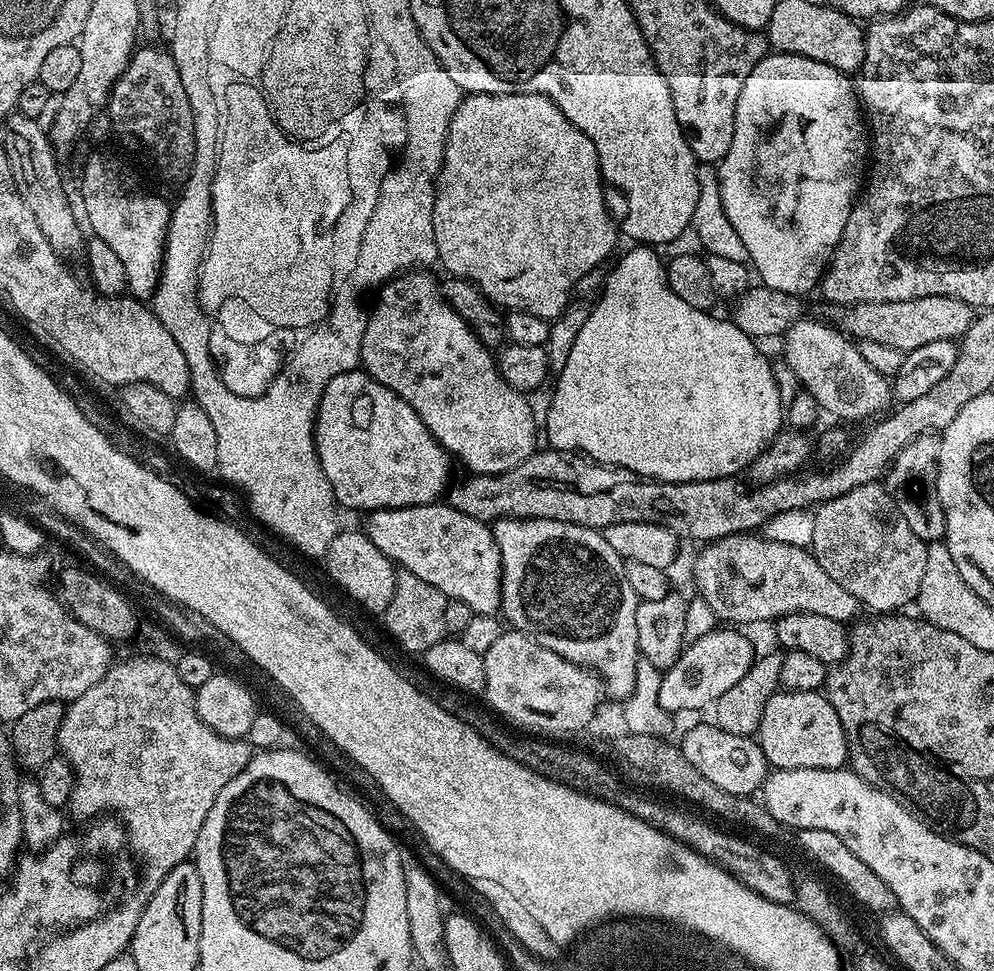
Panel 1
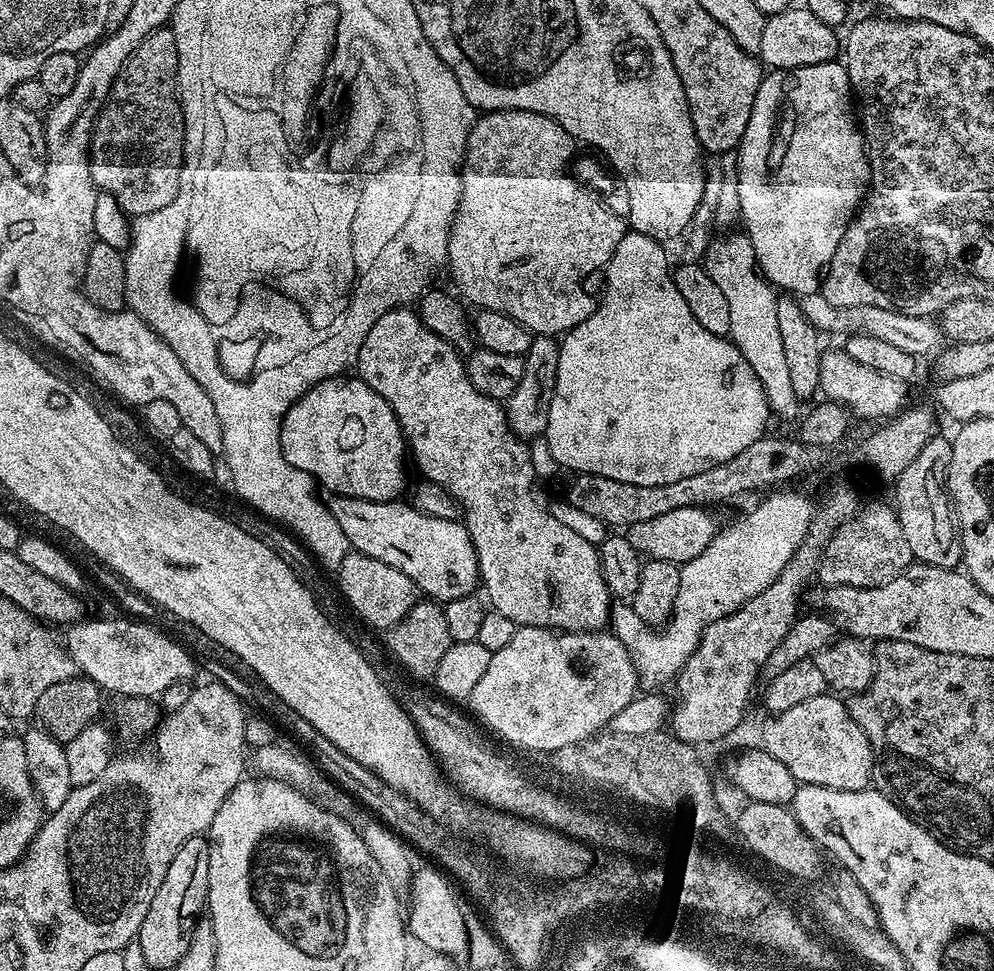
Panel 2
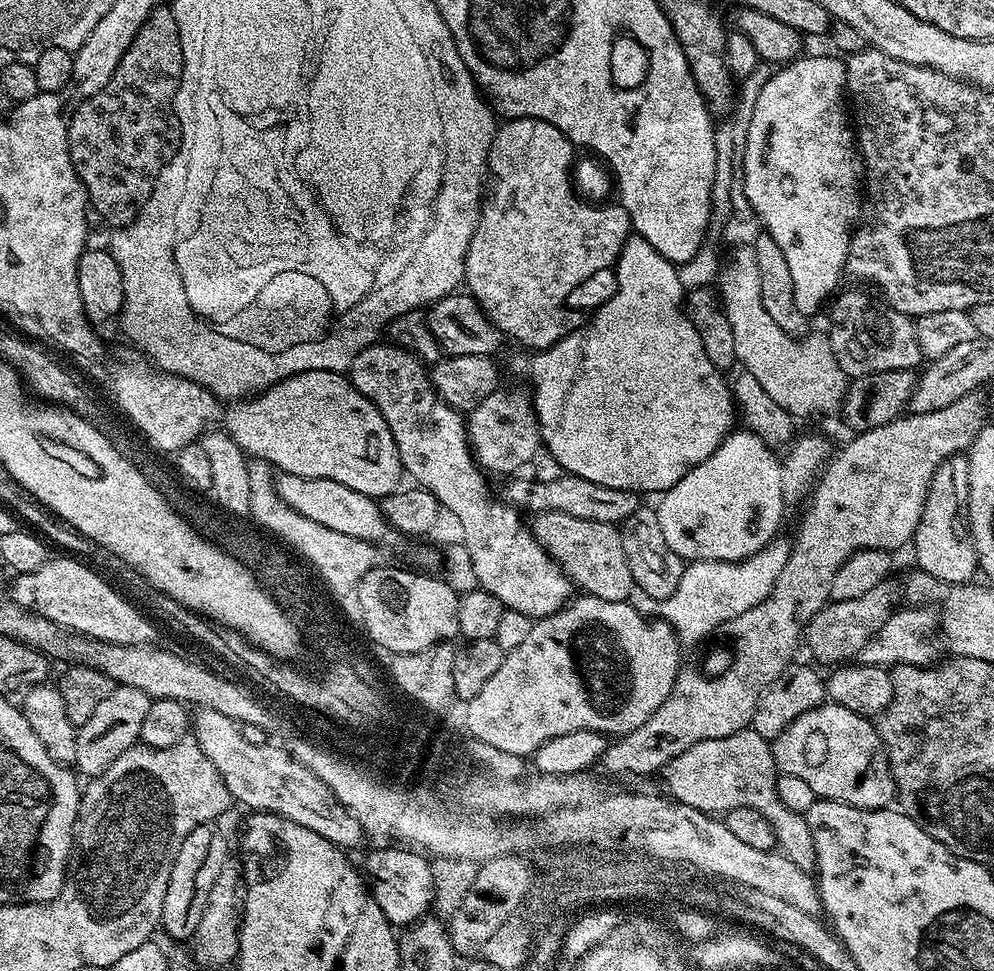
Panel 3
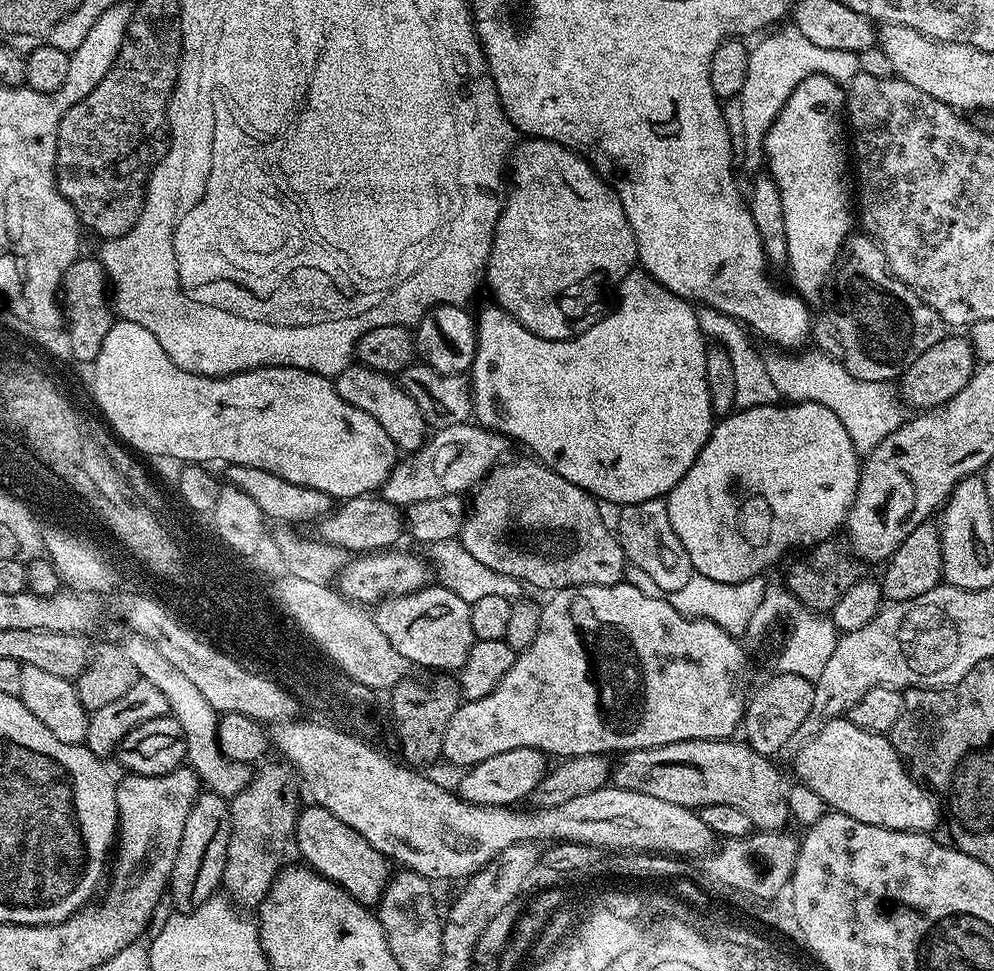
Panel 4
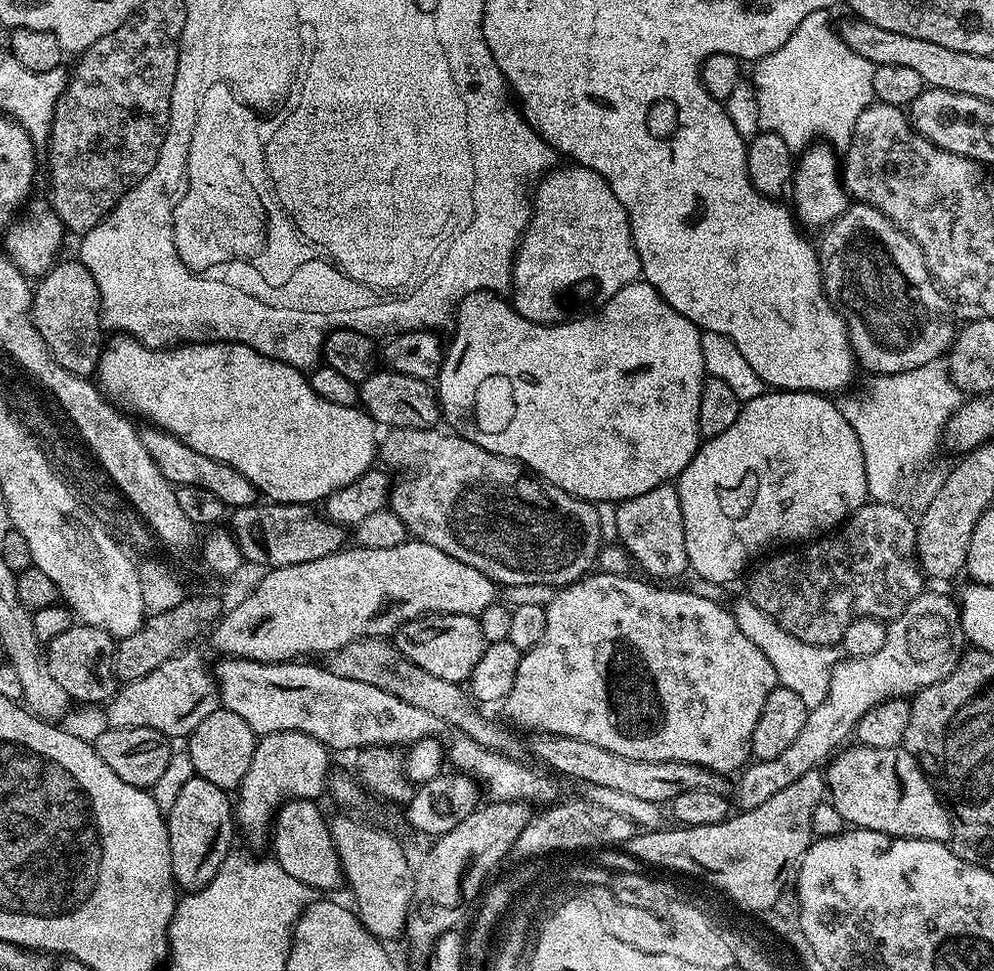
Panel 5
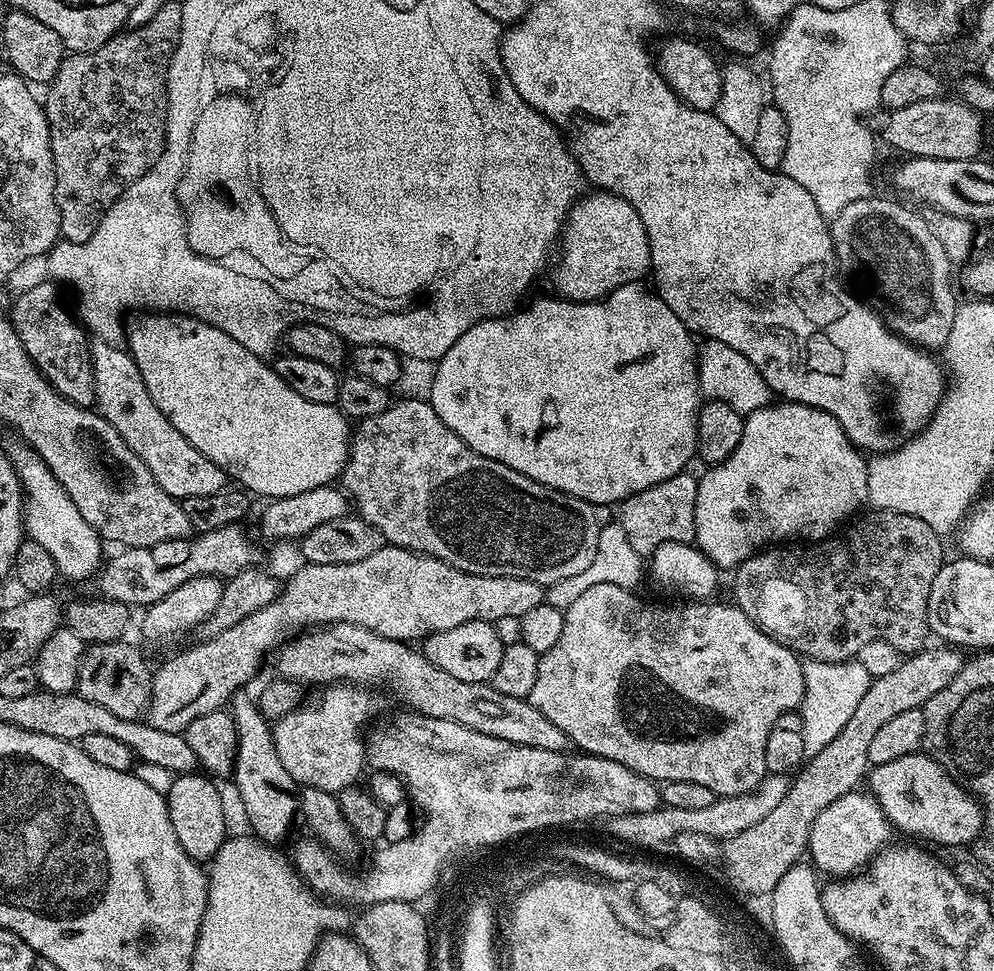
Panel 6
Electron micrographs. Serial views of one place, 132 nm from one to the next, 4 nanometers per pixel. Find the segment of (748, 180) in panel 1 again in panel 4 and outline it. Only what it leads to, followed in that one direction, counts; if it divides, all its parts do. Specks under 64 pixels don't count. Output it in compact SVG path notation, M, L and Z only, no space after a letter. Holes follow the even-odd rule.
M814 74L810 78L806 78L802 82L798 82L798 86L790 94L790 98L782 106L782 110L776 115L776 121L770 126L770 130L766 134L762 145L762 156L768 159L767 171L770 173L773 182L777 184L778 190L781 192L782 214L785 215L786 230L786 246L788 247L787 267L792 267L792 284L799 295L803 296L805 301L819 301L824 291L824 285L828 283L828 275L832 272L834 262L838 258L841 246L844 245L845 238L850 234L848 228L854 224L854 196L848 193L848 176L850 180L850 148L846 143L846 92L837 81L831 80L828 76L822 74Z

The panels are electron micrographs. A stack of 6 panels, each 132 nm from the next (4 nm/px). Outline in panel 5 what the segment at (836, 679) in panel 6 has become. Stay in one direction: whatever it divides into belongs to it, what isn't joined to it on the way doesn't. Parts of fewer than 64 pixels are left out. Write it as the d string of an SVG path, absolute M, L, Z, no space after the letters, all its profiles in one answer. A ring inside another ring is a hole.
M747 596L736 599L730 611L742 634L746 635L746 638L749 638L754 646L762 650L762 654L769 659L771 666L774 667L777 683L781 687L793 690L809 709L816 708L825 700L829 692L830 674L842 656L839 647L835 645L820 647L794 638L788 631L782 630L772 618L764 614Z

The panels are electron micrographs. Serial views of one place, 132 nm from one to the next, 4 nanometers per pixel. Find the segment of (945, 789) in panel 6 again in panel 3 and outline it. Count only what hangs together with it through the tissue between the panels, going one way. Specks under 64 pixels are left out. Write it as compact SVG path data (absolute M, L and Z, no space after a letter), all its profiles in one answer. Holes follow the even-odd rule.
M825 702L802 714L776 740L771 741L780 774L802 778L821 800L833 800L855 808L887 808L897 799L896 783L888 765L888 751L871 719Z

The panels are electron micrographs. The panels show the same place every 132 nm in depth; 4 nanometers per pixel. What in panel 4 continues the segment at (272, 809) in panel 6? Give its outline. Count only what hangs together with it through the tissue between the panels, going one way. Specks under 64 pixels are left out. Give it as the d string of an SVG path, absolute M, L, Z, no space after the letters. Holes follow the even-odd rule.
M311 806L299 813L296 818L294 833L294 848L300 851L305 865L315 870L319 876L325 876L330 882L342 886L346 894L350 894L358 903L365 906L375 906L380 902L380 893L390 879L390 861L383 856L358 830L346 826L330 810L319 806Z

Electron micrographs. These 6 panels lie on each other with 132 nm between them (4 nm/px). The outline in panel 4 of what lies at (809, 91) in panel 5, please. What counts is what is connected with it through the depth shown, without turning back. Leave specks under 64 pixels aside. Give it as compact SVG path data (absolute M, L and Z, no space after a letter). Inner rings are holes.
M777 27L777 32L769 31L748 54L746 86L742 86L738 99L742 106L742 123L745 130L745 146L749 153L761 151L770 126L776 121L776 115L790 98L792 91L806 78L822 74L837 82L847 82L856 77L860 71L860 57L857 53L846 50L826 50L814 46L797 28ZM772 32L772 33L771 33ZM769 35L769 36L768 36ZM768 36L768 37L767 37Z

